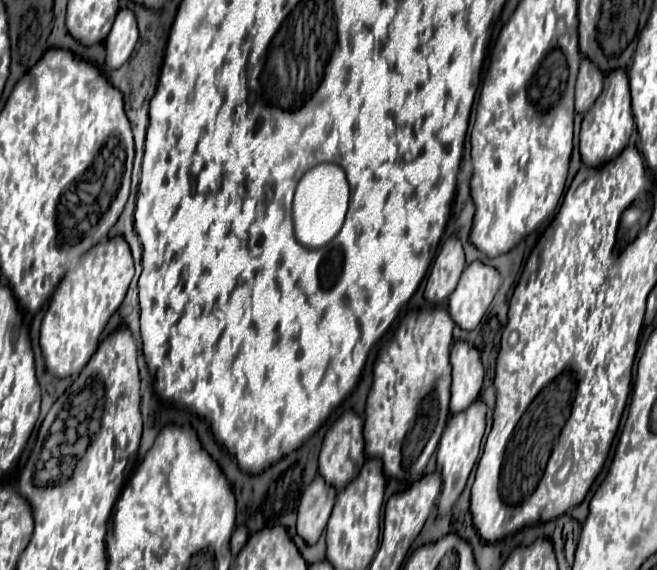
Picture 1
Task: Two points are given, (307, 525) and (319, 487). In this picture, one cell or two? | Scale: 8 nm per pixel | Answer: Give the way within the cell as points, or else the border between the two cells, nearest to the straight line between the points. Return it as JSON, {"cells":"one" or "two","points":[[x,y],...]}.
{"cells":"one","points":[[317,507]]}

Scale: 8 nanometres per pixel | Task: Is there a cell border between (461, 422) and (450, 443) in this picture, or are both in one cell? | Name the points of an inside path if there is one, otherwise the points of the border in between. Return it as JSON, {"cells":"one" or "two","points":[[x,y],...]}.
{"cells":"one","points":[[450,440]]}

